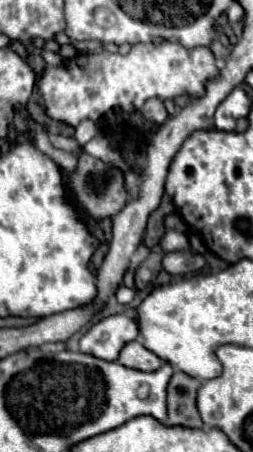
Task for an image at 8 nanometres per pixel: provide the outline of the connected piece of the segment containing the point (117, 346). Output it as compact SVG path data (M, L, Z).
M117 314L93 324L79 340L79 350L101 360L117 360L125 344L137 340L139 330L131 314Z

